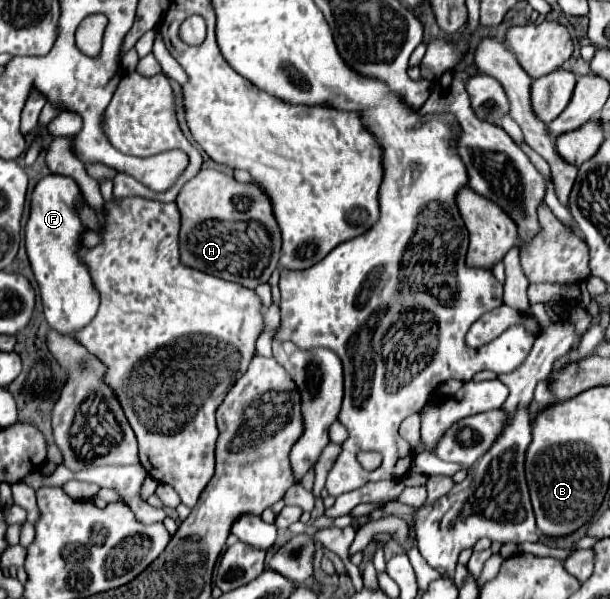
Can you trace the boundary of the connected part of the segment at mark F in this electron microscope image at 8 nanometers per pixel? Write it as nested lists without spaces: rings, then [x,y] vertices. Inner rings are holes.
[[[54,174],[44,176],[32,192],[30,218],[24,230],[26,252],[36,282],[40,284],[46,320],[50,328],[60,334],[72,334],[74,330],[86,326],[94,318],[100,304],[100,294],[92,284],[88,268],[76,256],[80,236],[84,232],[84,226],[74,210],[76,198],[80,198],[80,188],[72,178]]]

